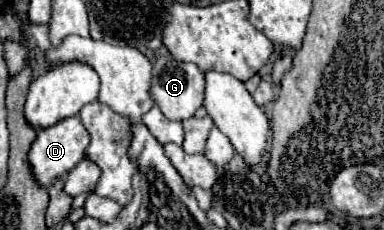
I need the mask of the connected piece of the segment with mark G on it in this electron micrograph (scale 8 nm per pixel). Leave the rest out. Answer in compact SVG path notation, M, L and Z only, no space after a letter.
M159 56L153 62L151 98L161 108L165 118L179 120L179 122L185 118L191 118L195 110L203 104L203 88L205 88L205 76L195 64L179 62L173 56Z

